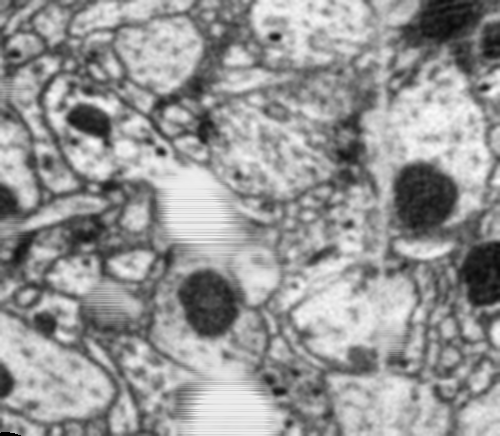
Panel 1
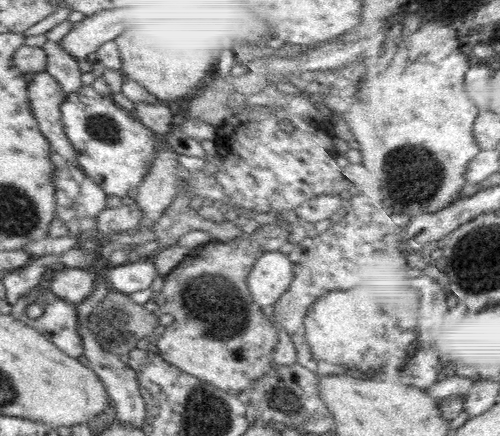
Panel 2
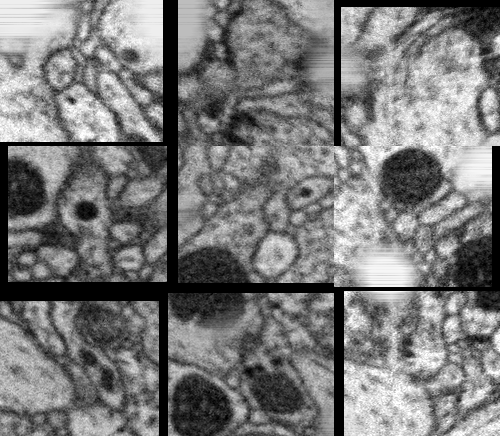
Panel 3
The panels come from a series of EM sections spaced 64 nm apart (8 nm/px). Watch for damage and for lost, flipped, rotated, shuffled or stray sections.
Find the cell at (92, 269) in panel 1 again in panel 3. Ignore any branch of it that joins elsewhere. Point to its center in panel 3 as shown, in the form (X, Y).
(63, 261)

